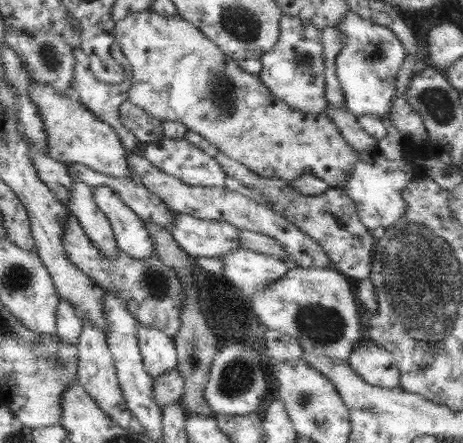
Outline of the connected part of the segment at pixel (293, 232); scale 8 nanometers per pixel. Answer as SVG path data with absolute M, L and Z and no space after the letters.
M128 153L127 163L131 174L137 178L136 183L144 186L160 200L163 200L164 204L167 204L167 207L173 212L200 217L202 220L220 220L228 222L238 229L269 236L283 246L287 252L287 258L293 264L302 268L326 268L331 264L331 260L318 242L268 205L260 204L249 196L234 192L226 186L218 188L184 184L175 176L156 168L147 158L144 158L143 154Z

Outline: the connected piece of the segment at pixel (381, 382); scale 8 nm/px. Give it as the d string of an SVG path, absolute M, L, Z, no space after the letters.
M374 342L360 344L346 362L368 384L388 389L399 387L400 369L394 357Z

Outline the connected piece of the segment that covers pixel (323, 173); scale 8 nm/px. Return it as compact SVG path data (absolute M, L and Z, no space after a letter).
M150 9L125 16L115 23L113 35L116 44L132 68L132 84L127 90L128 101L161 121L177 121L190 131L200 134L226 156L247 166L263 177L287 181L302 174L312 174L324 180L329 187L345 189L347 176L358 155L346 144L338 128L322 113L304 113L290 108L276 98L259 75L246 72L230 56L226 56L209 38L187 20L159 15Z

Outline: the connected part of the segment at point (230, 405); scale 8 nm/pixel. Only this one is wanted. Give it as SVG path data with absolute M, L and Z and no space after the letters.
M232 343L219 348L204 392L204 399L212 413L218 415L248 415L260 406L266 394L266 378L262 374L260 352L242 343Z

